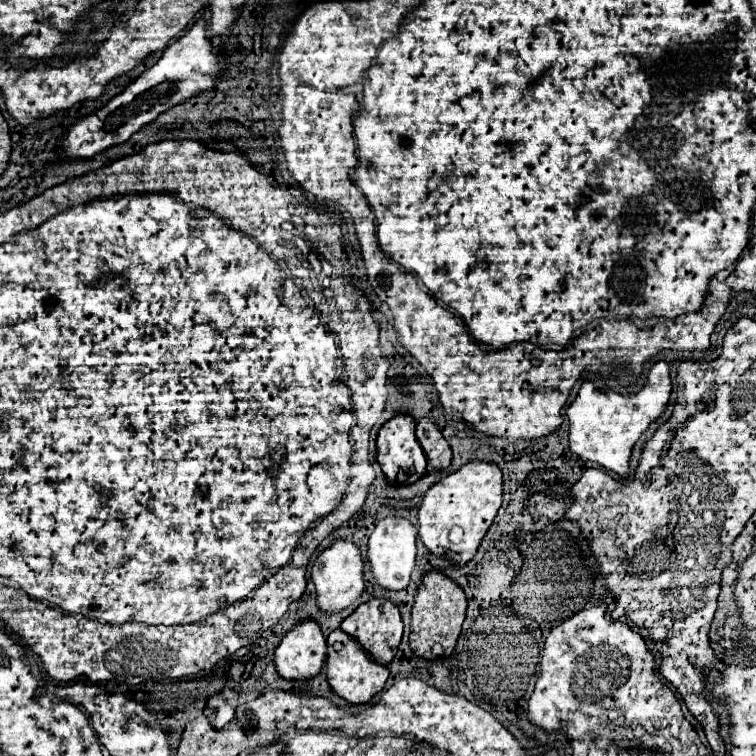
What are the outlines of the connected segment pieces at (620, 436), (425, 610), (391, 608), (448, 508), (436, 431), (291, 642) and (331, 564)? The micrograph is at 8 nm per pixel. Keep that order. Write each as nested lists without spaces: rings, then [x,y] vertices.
[[[665,361],[653,363],[645,385],[637,393],[617,393],[613,389],[601,389],[599,381],[583,381],[575,401],[567,409],[569,419],[569,445],[571,451],[583,461],[597,461],[601,467],[627,477],[629,473],[629,457],[635,441],[647,429],[651,421],[655,421],[671,395],[671,379],[669,365]]]
[[[431,569],[429,573],[425,573],[421,579],[421,585],[417,587],[415,605],[411,611],[409,643],[411,643],[411,649],[415,651],[415,655],[425,657],[425,659],[439,659],[439,657],[451,655],[455,649],[457,637],[461,633],[465,609],[467,609],[465,591],[455,581],[451,581],[439,569]]]
[[[373,597],[367,603],[359,605],[347,619],[343,619],[341,629],[345,633],[349,633],[353,639],[357,639],[365,647],[365,651],[369,651],[373,655],[375,661],[387,665],[393,659],[393,655],[401,643],[403,621],[401,621],[399,607],[393,601],[389,601],[385,597]]]
[[[473,459],[455,473],[439,477],[439,481],[433,483],[423,495],[423,503],[419,507],[421,541],[435,555],[457,553],[461,561],[455,563],[465,565],[477,553],[481,539],[485,537],[493,517],[497,515],[501,507],[501,495],[501,469],[497,467],[497,463],[491,461]]]
[[[427,417],[417,423],[417,441],[421,443],[429,469],[445,469],[451,463],[451,447],[441,435],[441,429]]]
[[[301,619],[275,649],[275,665],[285,679],[315,677],[327,653],[325,637],[315,619]]]
[[[337,539],[333,545],[323,549],[311,569],[311,579],[317,589],[317,605],[321,611],[333,613],[349,607],[363,593],[363,555],[351,539]]]

